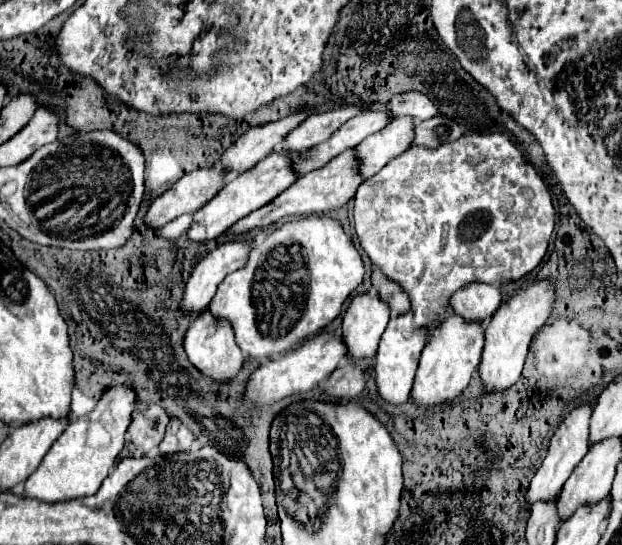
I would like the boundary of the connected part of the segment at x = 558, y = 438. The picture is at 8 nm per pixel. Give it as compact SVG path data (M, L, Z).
M579 406L561 422L561 426L557 428L557 432L553 434L553 438L549 442L549 450L547 450L547 456L545 456L541 468L535 472L535 476L533 476L533 480L531 480L529 488L527 488L525 512L531 512L533 504L537 504L537 502L555 500L555 496L559 494L559 490L563 488L563 484L567 482L567 478L571 476L575 466L589 452L589 442L587 442L589 418L591 418L591 406Z

